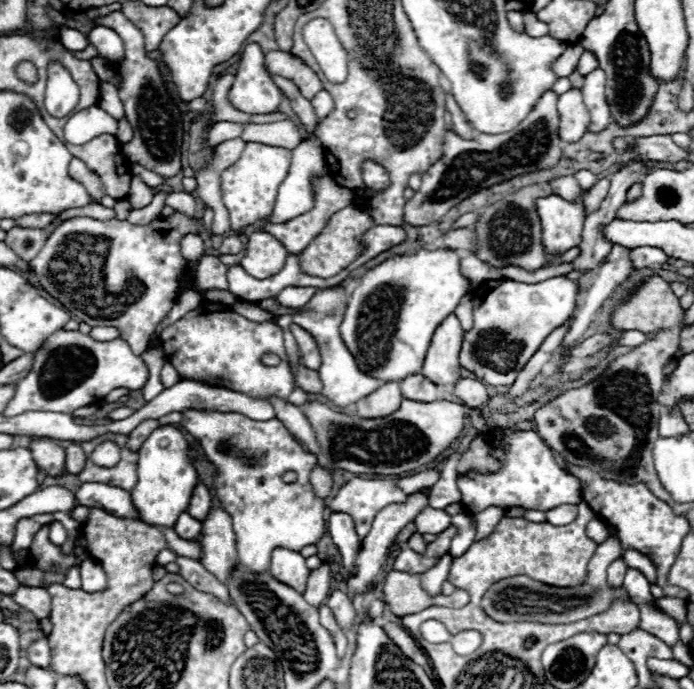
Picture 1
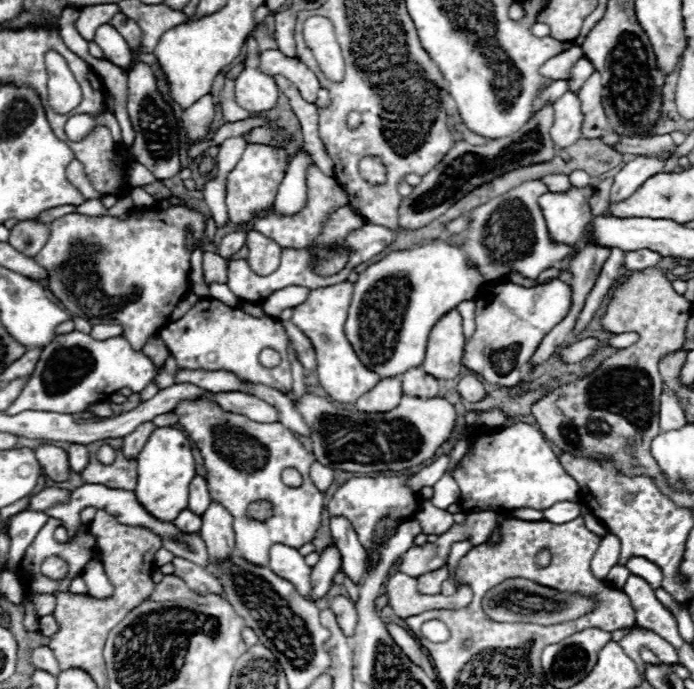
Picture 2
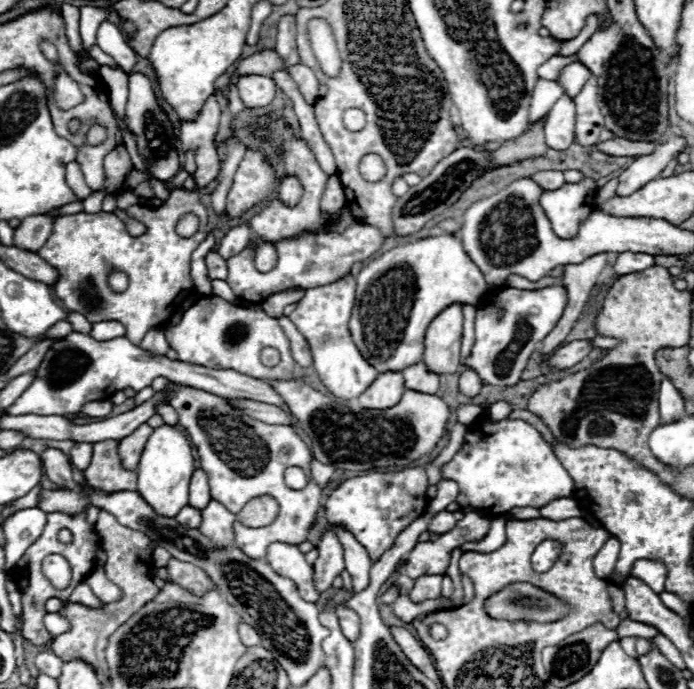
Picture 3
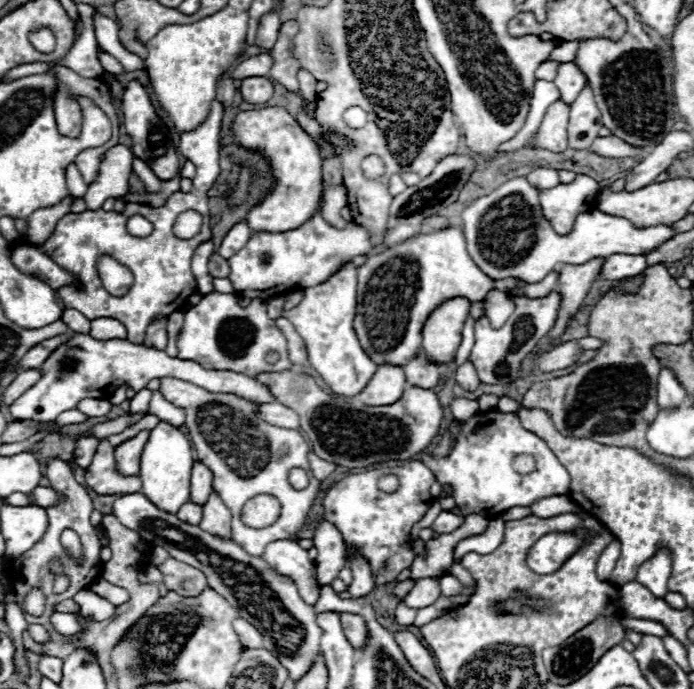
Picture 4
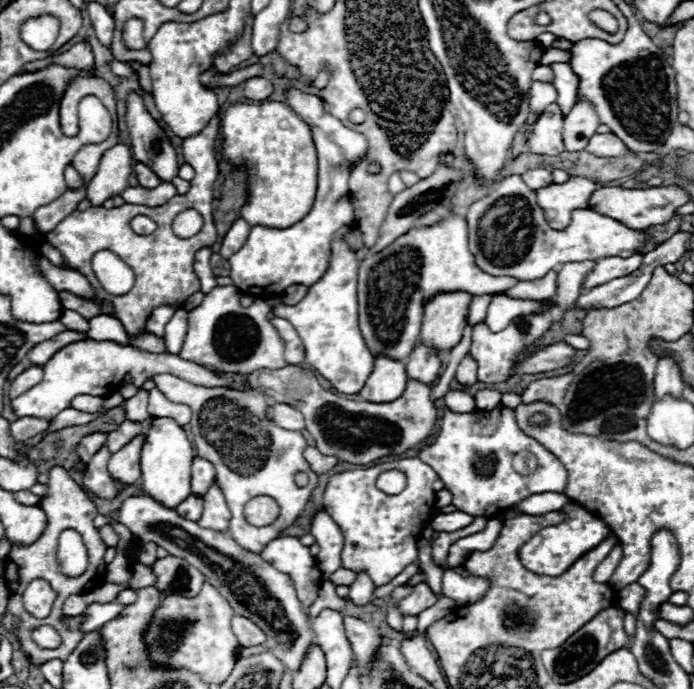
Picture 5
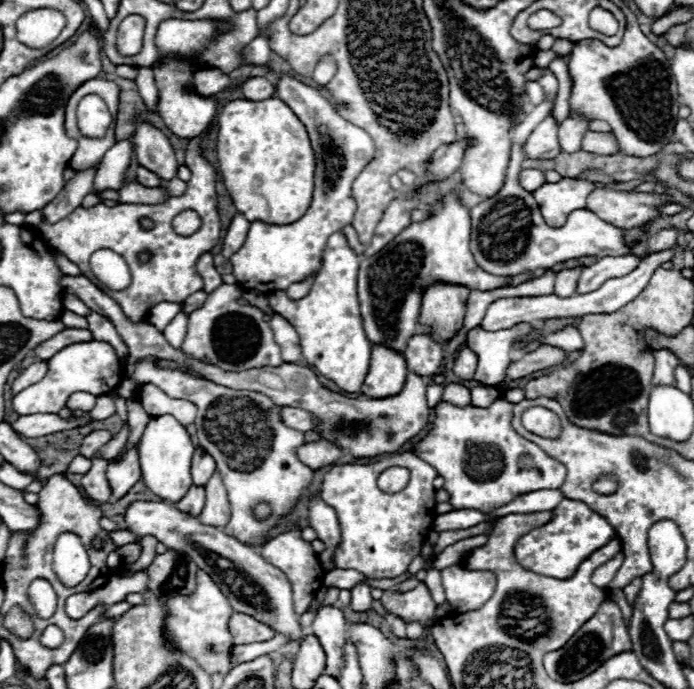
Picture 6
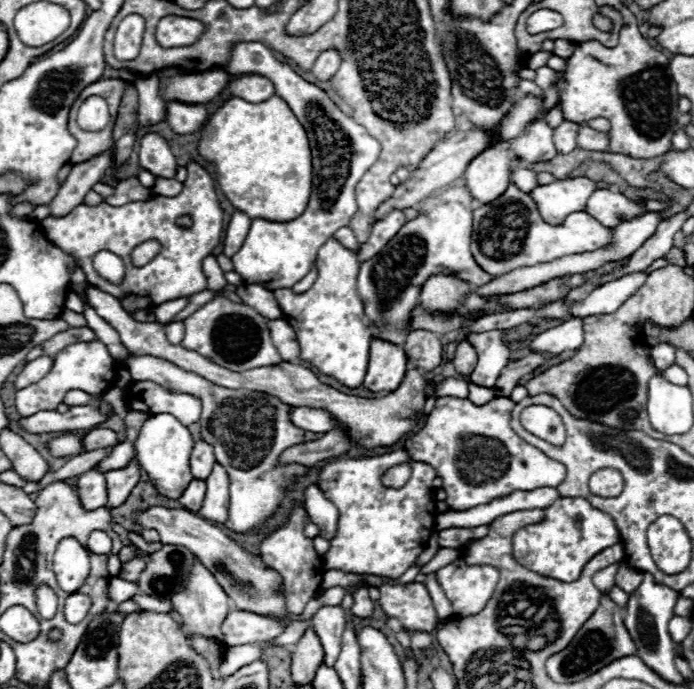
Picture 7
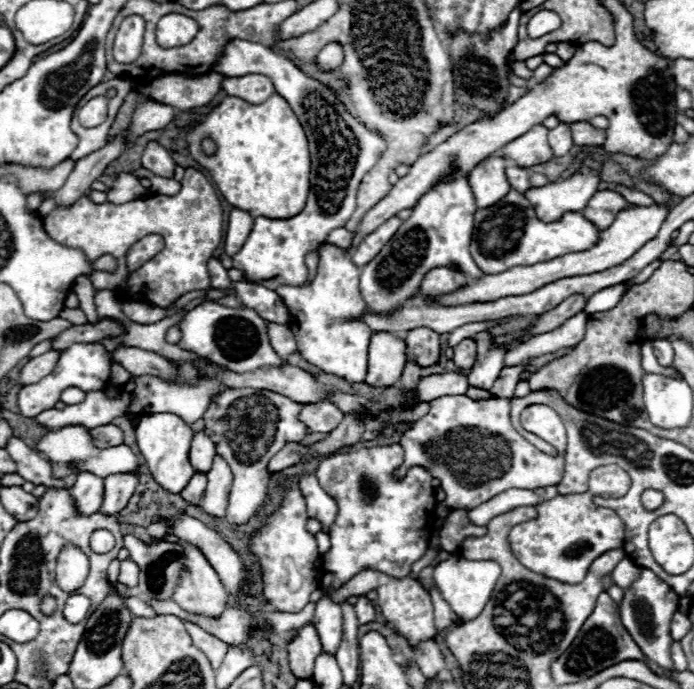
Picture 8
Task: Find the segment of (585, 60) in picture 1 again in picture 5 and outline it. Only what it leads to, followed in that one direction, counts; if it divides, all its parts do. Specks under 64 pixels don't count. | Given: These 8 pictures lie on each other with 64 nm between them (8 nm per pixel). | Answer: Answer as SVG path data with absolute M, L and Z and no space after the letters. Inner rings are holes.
M554 62L554 64L550 64L550 68L554 72L554 86L558 92L556 104L560 106L560 112L566 116L576 102L578 76L572 72L568 62Z

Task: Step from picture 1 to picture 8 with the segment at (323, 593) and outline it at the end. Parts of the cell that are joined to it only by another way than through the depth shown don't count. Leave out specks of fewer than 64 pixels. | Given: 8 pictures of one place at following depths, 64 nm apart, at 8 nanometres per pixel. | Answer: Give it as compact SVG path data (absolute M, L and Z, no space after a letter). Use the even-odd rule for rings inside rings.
M314 474L302 476L300 490L302 490L306 506L308 506L308 516L320 520L324 526L324 532L326 532L326 528L334 522L336 512L338 512L336 500L322 490L322 486L318 484L318 478Z

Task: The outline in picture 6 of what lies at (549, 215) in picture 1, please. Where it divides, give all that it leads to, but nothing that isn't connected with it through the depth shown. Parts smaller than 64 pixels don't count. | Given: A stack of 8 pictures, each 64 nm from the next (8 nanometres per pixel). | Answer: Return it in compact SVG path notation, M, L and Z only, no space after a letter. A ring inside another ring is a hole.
M562 178L554 184L544 184L534 190L534 198L540 206L540 212L548 226L564 226L568 214L572 210L586 208L588 194L596 188L594 182L580 178Z

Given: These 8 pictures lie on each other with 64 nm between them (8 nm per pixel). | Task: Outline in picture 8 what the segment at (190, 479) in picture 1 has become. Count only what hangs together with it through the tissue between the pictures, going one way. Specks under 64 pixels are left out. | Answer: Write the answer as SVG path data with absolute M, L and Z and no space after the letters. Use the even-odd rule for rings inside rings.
M160 412L160 414L146 414L136 424L136 444L140 448L140 454L146 460L146 466L154 480L168 492L178 494L184 490L186 482L192 478L194 468L188 458L190 442L192 442L192 428L176 414Z

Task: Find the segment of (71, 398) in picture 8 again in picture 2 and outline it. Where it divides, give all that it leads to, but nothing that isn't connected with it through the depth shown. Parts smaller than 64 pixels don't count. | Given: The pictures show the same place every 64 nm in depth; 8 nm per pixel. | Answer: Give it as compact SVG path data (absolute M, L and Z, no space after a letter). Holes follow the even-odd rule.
M96 402L96 404L90 404L86 410L92 412L94 416L98 416L98 418L108 418L108 416L112 416L110 402Z

